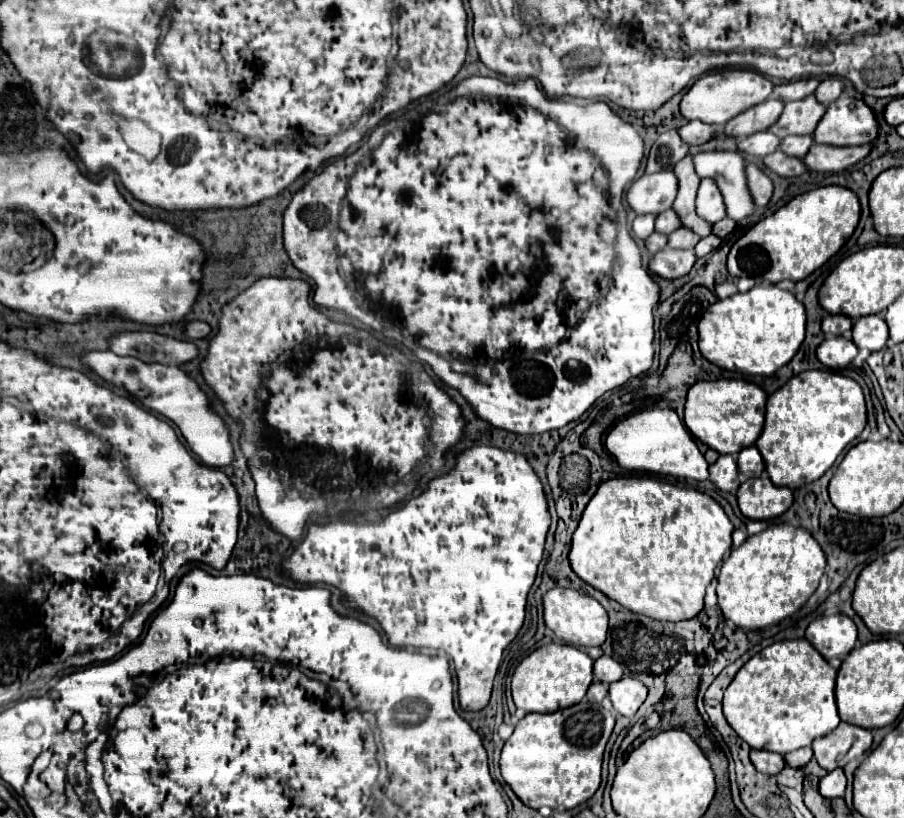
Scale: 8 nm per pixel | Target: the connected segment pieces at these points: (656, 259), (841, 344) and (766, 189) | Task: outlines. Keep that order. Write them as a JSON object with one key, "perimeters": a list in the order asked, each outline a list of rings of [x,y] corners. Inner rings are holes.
{"perimeters":[[[[667,246],[651,258],[649,270],[653,274],[657,274],[659,278],[675,280],[675,278],[689,274],[693,264],[695,264],[695,252],[693,250],[675,250],[675,248]]],[[[843,336],[823,340],[817,348],[819,362],[833,370],[843,370],[855,356],[857,356],[857,346]]],[[[755,162],[747,164],[747,186],[751,190],[751,196],[755,200],[755,206],[763,208],[773,194],[773,182],[767,174],[763,174]]]]}

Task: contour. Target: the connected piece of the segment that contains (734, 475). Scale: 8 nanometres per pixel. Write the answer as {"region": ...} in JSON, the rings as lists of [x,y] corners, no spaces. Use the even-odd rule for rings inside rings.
{"region":[[[719,456],[719,460],[709,466],[709,474],[709,480],[723,492],[735,492],[741,484],[741,474],[733,456]]]}

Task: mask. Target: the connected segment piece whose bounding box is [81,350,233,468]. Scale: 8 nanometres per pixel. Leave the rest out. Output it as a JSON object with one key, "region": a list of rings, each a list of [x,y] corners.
{"region":[[[109,350],[105,352],[85,352],[81,354],[81,362],[93,370],[99,378],[105,382],[111,382],[117,388],[125,388],[129,396],[133,396],[137,402],[147,406],[149,410],[155,410],[175,422],[185,436],[189,448],[199,456],[199,460],[205,466],[211,468],[223,468],[233,462],[233,448],[229,442],[229,432],[223,424],[223,420],[207,408],[207,396],[205,392],[179,368],[175,366],[163,366],[163,364],[149,364],[139,358],[129,356],[117,356]]]}

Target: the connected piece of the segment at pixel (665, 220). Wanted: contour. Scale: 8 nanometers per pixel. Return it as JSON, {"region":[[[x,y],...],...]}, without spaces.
{"region":[[[665,210],[657,216],[655,220],[655,232],[661,232],[661,234],[671,234],[673,230],[677,230],[681,224],[679,224],[679,216],[675,216],[673,210]]]}

